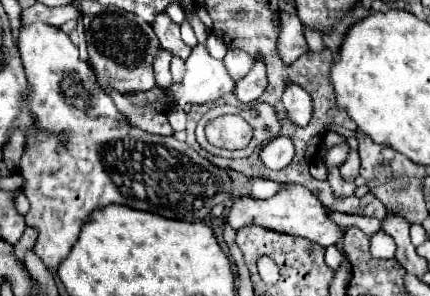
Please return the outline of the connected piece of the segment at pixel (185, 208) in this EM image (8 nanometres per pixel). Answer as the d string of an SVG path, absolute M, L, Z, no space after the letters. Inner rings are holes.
M45 22L21 24L19 54L23 60L27 82L31 84L31 112L35 116L35 124L59 136L69 136L69 142L65 146L59 144L59 138L49 138L45 142L31 140L19 164L19 174L23 174L23 178L27 180L23 192L31 202L31 208L25 214L25 222L27 226L35 226L39 230L39 240L33 252L45 262L47 268L57 268L59 262L67 258L71 246L79 238L85 220L93 214L93 210L105 208L107 204L123 204L165 218L197 222L203 220L215 204L227 202L233 196L231 178L227 176L227 172L201 158L187 144L175 140L173 136L153 136L135 126L121 124L121 112L115 108L111 96L103 94L93 70L79 58L77 46L61 28Z

